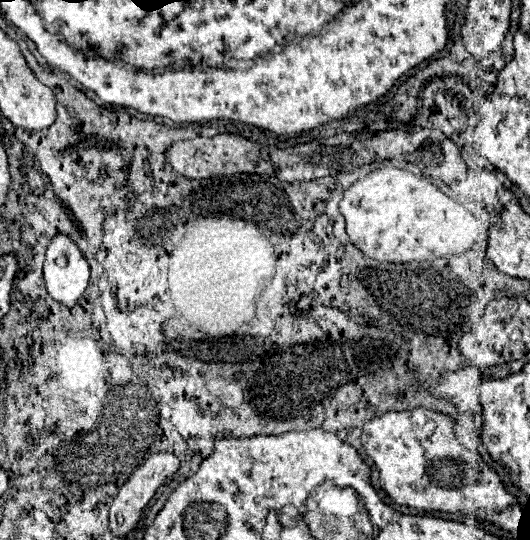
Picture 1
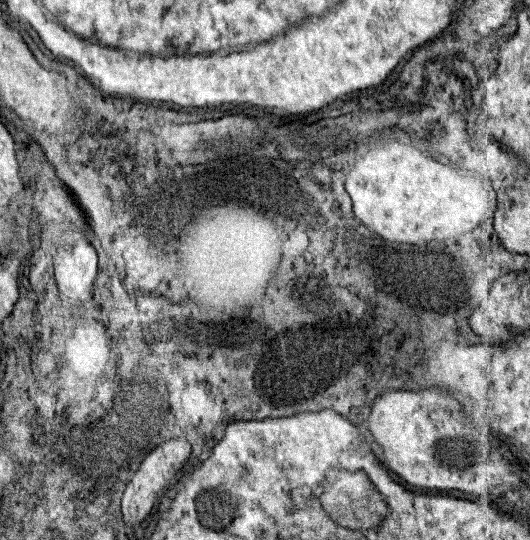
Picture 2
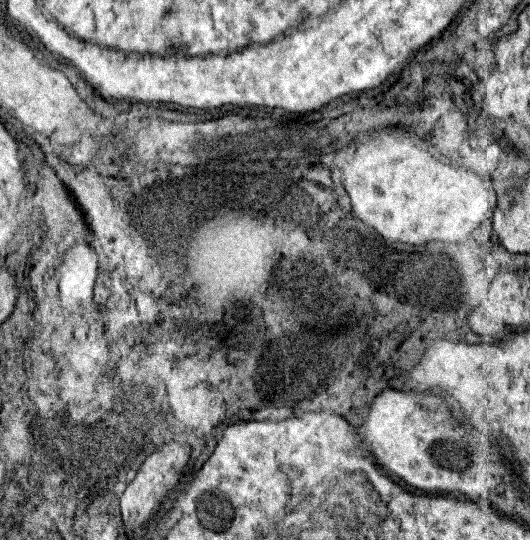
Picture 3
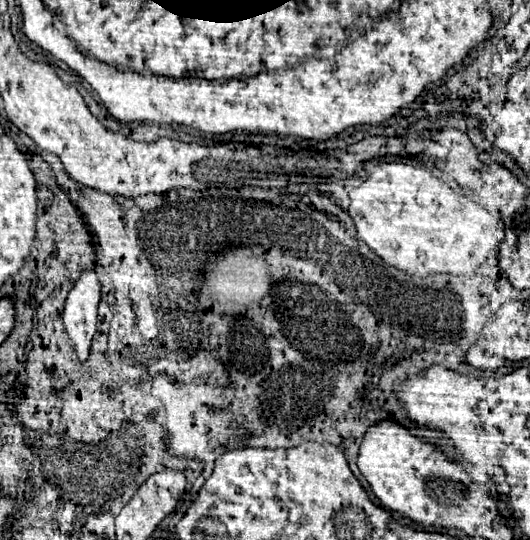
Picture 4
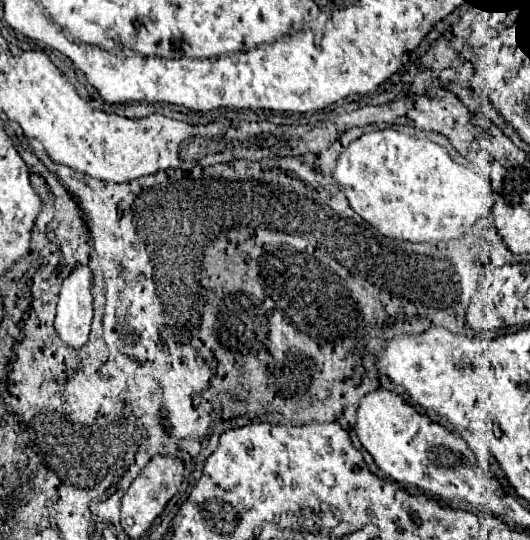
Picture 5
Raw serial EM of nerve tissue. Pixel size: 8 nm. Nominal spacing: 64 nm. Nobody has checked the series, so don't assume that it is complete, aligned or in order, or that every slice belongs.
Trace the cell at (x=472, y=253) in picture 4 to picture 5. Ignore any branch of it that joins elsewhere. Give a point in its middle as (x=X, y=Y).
(x=410, y=189)

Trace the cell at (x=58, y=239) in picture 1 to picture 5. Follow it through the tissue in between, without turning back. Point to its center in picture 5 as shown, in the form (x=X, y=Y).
(x=73, y=324)

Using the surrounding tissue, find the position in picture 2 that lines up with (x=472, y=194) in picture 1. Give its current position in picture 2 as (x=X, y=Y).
(x=478, y=171)

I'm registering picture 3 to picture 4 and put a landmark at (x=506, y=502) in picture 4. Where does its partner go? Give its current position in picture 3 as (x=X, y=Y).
(x=509, y=466)

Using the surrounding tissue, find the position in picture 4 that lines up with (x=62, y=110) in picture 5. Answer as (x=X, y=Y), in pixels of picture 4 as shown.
(x=74, y=128)

